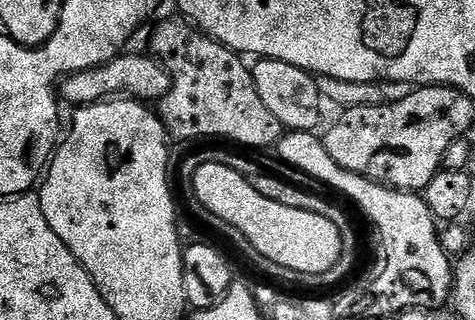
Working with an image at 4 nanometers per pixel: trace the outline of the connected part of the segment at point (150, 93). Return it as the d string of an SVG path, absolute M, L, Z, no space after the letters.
M124 52L118 58L111 58L105 66L95 66L77 74L69 74L59 87L59 97L65 103L68 101L72 108L103 102L113 96L131 96L145 104L159 103L161 98L168 95L172 87L172 76L168 73L168 69L155 57L135 58L128 53Z

